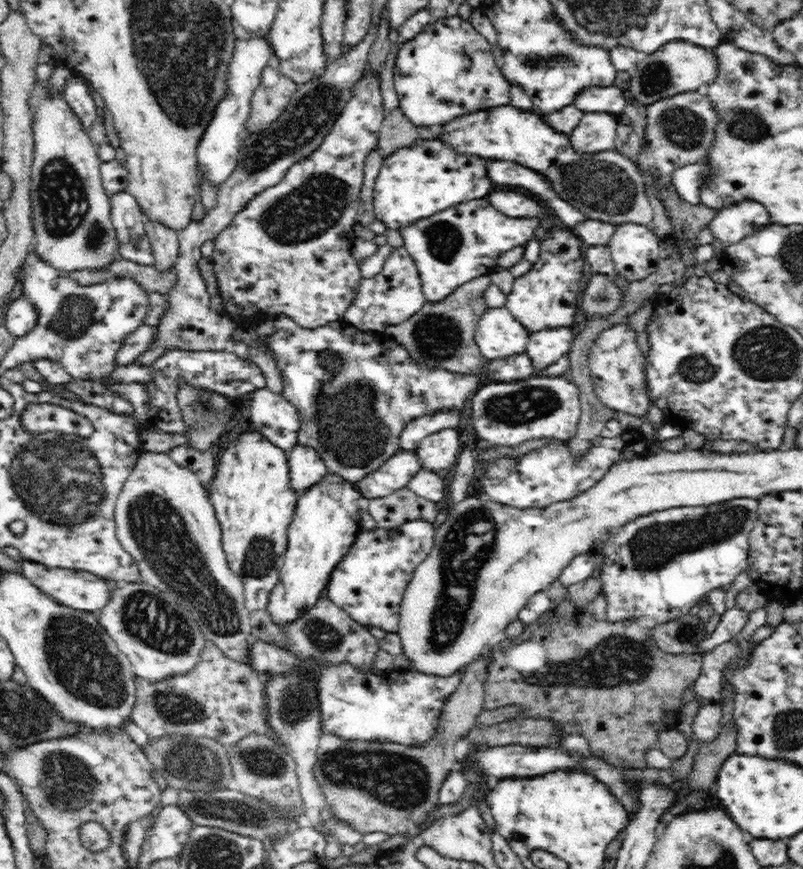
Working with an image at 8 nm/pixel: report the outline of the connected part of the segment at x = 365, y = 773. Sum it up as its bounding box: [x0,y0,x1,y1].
[313,655,485,840]

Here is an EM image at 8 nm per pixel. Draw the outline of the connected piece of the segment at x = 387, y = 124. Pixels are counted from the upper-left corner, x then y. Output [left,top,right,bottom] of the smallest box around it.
[376,109,419,158]

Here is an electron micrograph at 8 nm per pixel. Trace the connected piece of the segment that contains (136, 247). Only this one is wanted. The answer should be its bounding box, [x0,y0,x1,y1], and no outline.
[109,190,155,267]

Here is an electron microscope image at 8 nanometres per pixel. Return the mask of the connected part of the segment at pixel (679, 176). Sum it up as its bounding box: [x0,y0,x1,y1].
[670,164,708,206]

